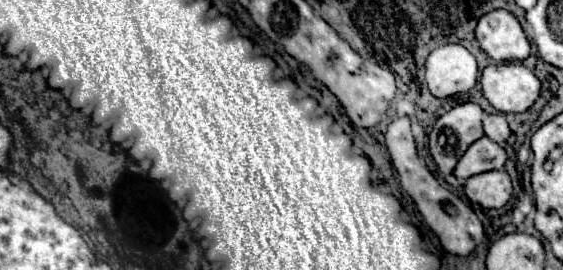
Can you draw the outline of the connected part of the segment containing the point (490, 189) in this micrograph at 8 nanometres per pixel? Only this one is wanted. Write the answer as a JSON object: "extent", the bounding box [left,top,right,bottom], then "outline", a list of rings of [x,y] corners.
{"extent":[465,170,511,208],"outline":[[[491,170],[489,174],[477,174],[465,182],[465,194],[473,204],[481,204],[483,208],[503,208],[511,198],[511,178],[505,170]]]}

